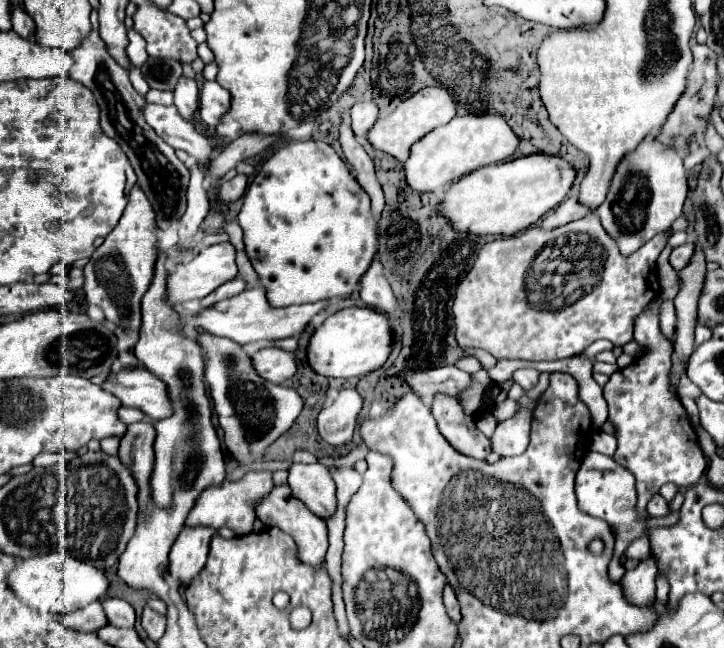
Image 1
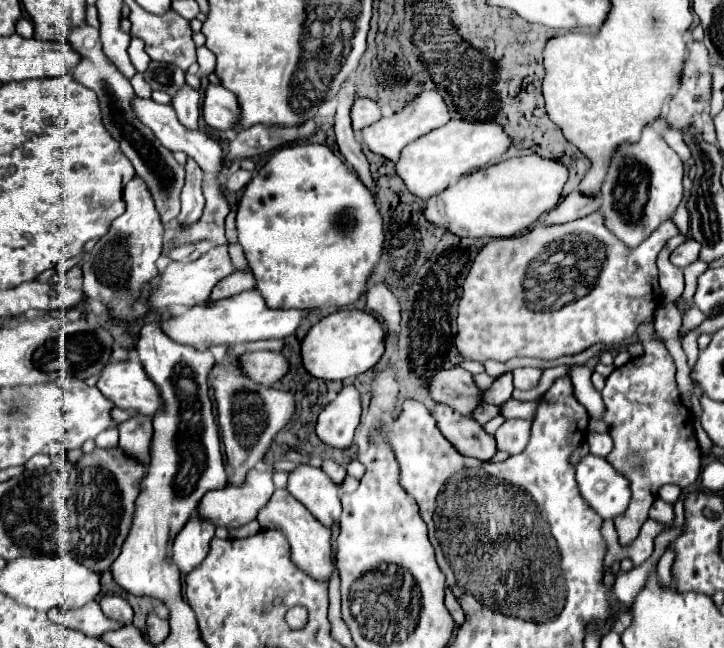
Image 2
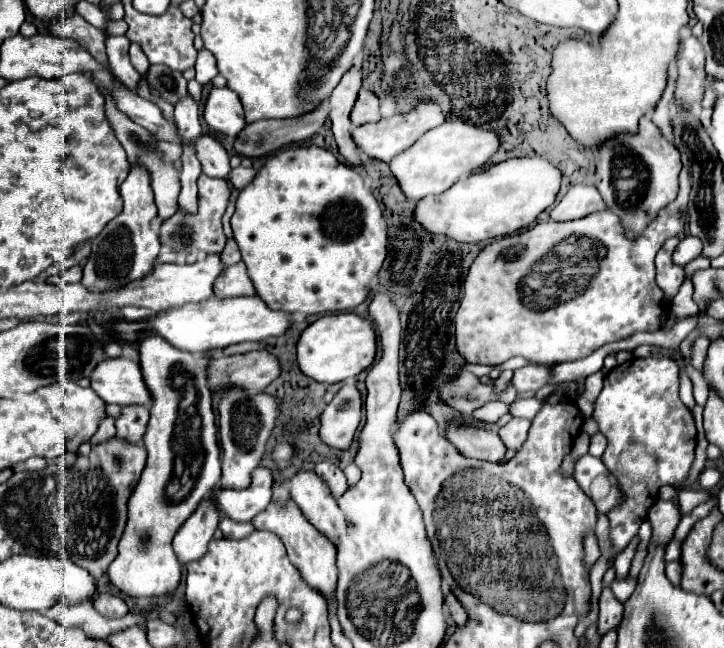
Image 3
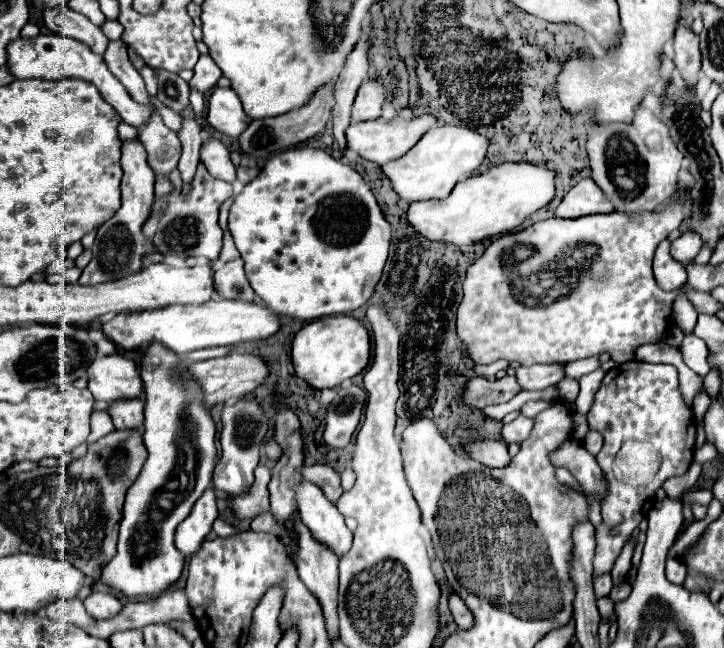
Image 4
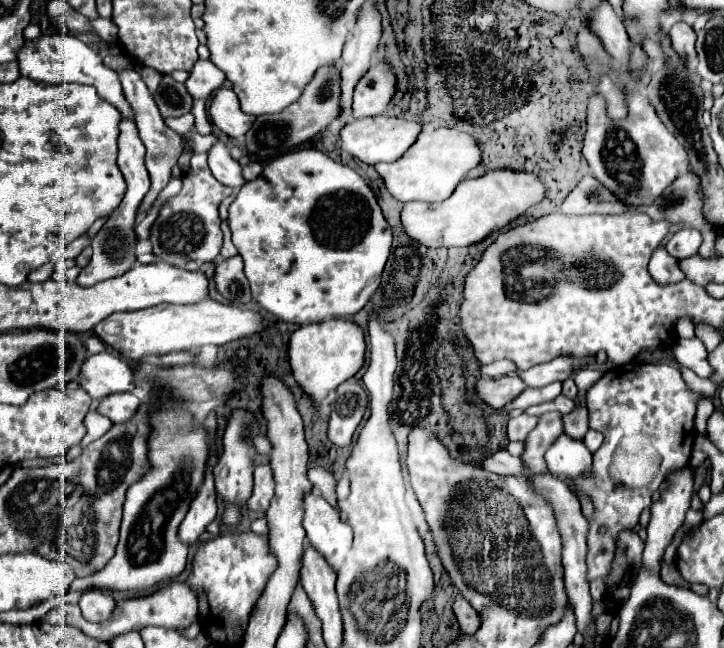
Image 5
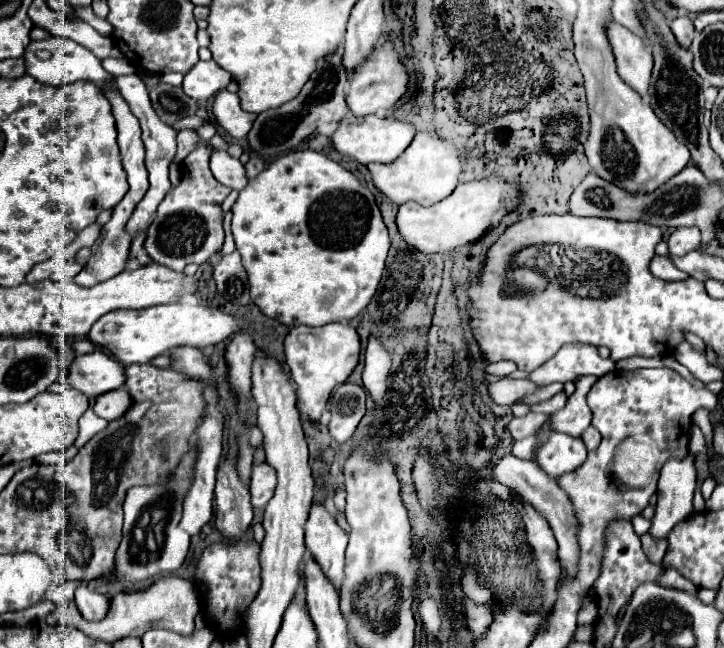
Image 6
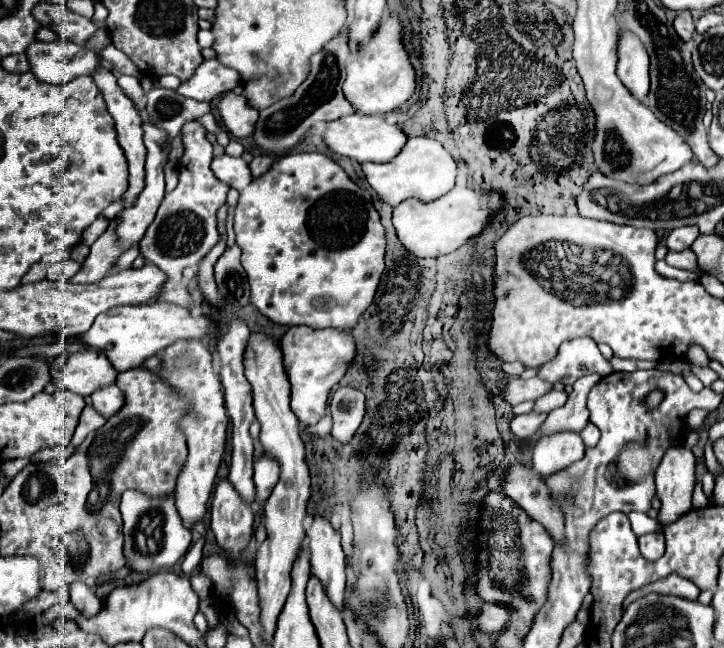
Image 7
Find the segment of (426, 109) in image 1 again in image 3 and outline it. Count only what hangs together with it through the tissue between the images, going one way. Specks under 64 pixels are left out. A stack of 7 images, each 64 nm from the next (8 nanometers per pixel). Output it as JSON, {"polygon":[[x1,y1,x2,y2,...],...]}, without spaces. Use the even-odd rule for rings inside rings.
{"polygon":[[424,100,418,102,418,106,414,110,410,110,408,114,398,114,392,118,382,118,380,122,372,122,372,124,364,124,352,130,352,138,356,140,356,146,366,152,368,156,374,156,378,160,390,162,396,154,400,154,402,150,406,150,408,146,412,146,422,134,426,134,428,130,440,126,446,122,446,116,440,110,440,104,434,100]]}

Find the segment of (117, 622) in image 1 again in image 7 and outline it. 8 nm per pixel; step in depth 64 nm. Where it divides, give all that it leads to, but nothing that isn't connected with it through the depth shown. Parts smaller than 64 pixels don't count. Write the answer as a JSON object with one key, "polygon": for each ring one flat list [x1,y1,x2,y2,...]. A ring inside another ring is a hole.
{"polygon":[[76,582,70,586,70,600,88,618,96,616,96,612,100,612,102,608,102,600,84,582]]}

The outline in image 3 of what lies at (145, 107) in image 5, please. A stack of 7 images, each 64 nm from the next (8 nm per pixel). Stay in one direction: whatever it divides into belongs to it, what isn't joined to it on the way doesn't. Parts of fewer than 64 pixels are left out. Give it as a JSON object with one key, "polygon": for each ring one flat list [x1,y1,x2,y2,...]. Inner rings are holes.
{"polygon":[[106,34,106,54,108,54,108,60,110,60,110,68,114,70,114,74,122,80,122,84,126,88,136,90,140,74,130,64,128,48,130,48,130,40,126,36],[158,142,158,148,164,152,164,158,168,162,176,162,182,154,182,148,176,146,176,144,170,144,170,142]]}

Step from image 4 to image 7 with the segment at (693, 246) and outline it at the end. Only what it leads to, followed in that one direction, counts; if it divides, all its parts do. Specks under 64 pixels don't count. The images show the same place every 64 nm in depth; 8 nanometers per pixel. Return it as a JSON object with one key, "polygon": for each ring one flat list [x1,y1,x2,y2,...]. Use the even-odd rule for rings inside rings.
{"polygon":[[682,226,670,232,670,236,666,238,666,246,672,252,682,252,682,250,688,250,698,236,700,232,696,226]]}

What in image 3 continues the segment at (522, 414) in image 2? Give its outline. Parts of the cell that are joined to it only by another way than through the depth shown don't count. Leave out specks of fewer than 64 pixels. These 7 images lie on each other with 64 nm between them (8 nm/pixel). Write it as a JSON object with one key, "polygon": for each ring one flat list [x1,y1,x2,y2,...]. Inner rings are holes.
{"polygon":[[528,398,528,400,516,400,510,404,510,414,514,418,526,418,532,420,536,416,536,412,540,410,542,402,538,398]]}

